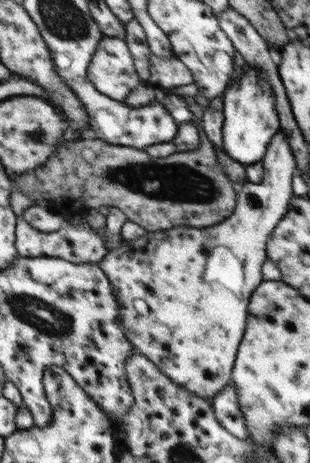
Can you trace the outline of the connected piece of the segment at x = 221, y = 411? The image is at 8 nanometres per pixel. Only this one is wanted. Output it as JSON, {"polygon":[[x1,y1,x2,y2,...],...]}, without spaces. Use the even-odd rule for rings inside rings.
{"polygon":[[232,382,223,387,219,394,213,395,211,402,215,410,215,416,218,417,219,423,227,428,227,431,241,437,241,439,250,436,250,432,247,431,246,417,243,416,242,408,239,407,237,387]]}

